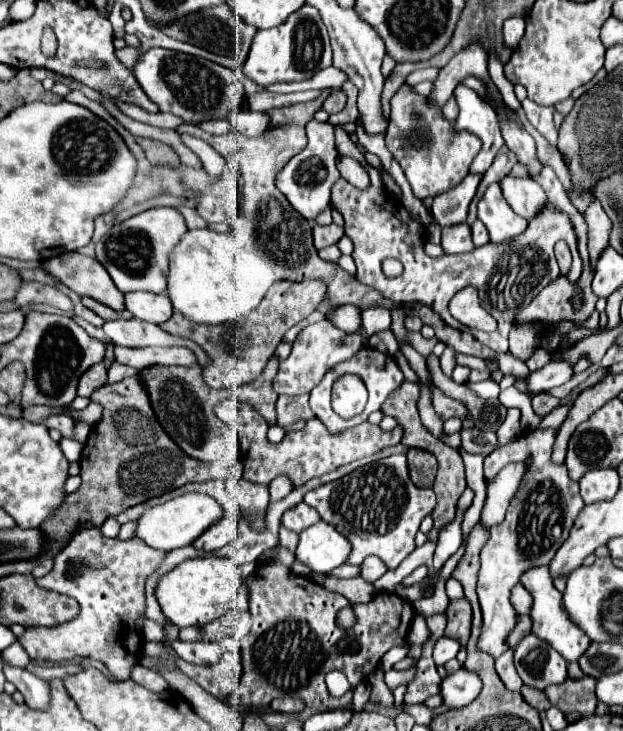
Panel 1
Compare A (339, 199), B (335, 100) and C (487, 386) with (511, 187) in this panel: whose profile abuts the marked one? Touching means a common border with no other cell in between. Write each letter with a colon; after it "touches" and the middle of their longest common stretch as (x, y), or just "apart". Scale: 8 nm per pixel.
A: touches (539, 213)
B: apart
C: apart

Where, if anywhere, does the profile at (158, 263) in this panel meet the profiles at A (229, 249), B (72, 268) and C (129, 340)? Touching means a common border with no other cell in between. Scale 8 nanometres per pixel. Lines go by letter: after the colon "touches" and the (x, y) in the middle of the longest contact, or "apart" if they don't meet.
A: touches (168, 260)
B: touches (109, 275)
C: apart

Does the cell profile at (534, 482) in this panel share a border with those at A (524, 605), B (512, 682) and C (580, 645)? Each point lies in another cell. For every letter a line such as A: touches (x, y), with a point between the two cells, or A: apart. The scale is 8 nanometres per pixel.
A: touches (511, 602)
B: touches (503, 653)
C: touches (531, 568)

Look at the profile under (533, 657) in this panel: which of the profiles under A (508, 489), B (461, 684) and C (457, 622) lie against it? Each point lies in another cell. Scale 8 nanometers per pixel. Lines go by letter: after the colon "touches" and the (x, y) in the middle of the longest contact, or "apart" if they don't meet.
A: apart
B: apart
C: apart

